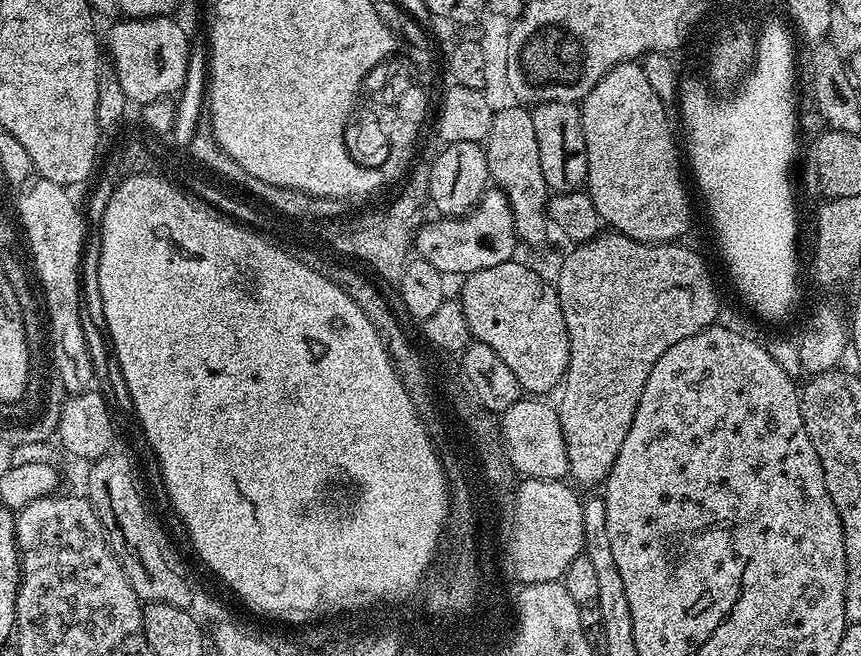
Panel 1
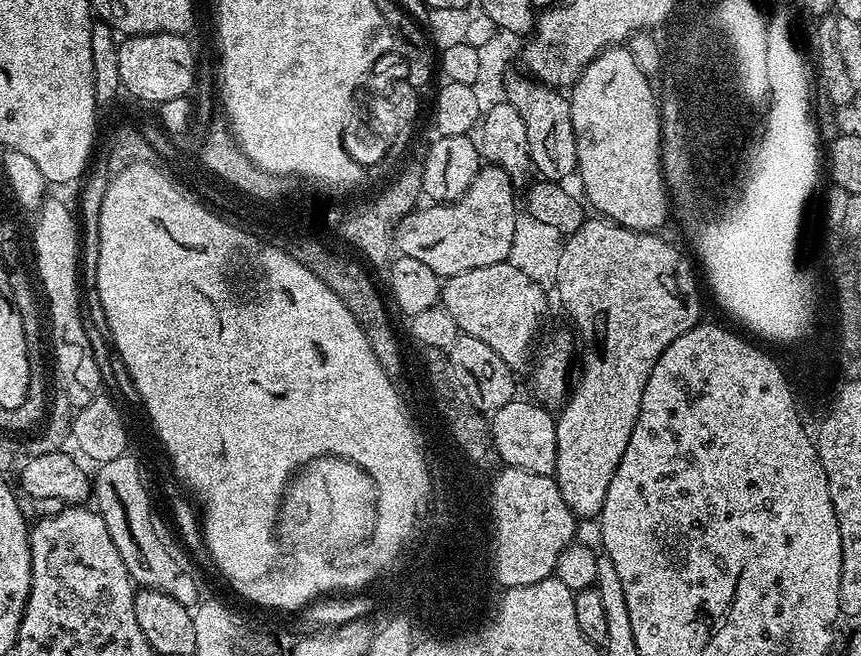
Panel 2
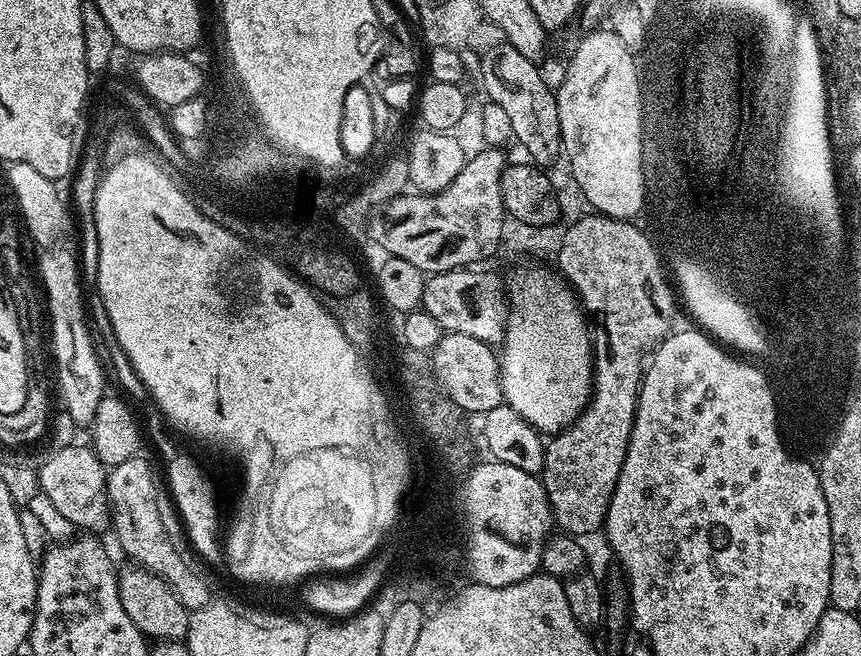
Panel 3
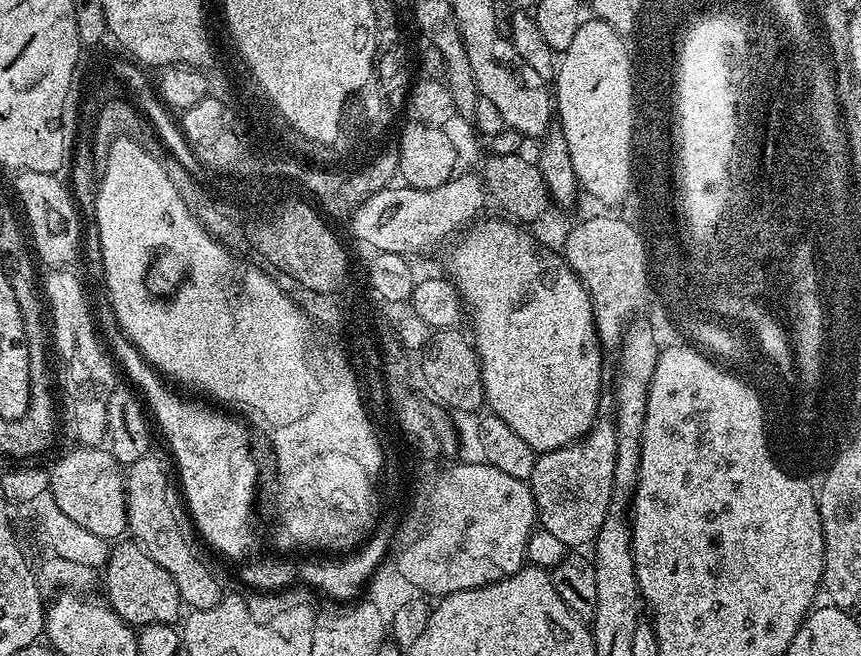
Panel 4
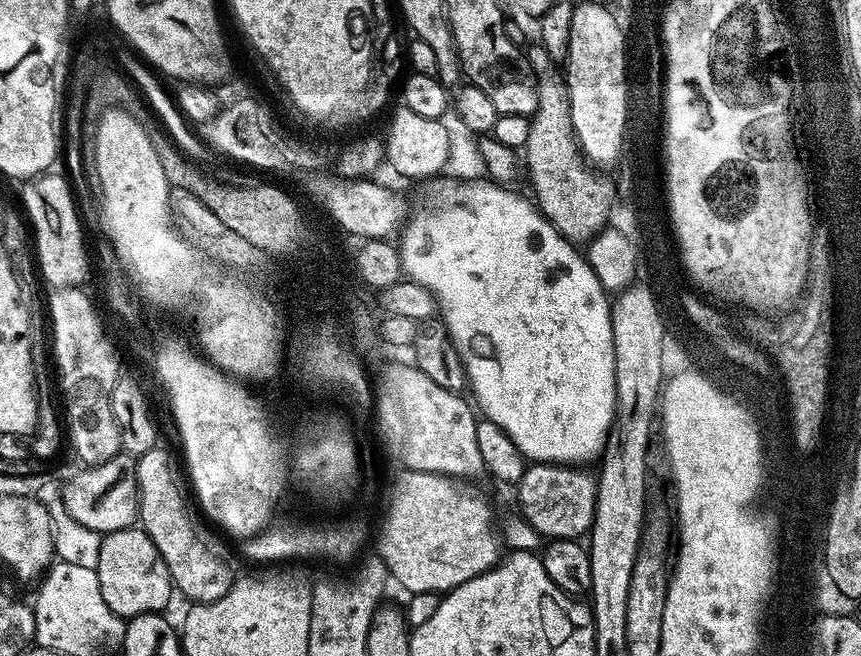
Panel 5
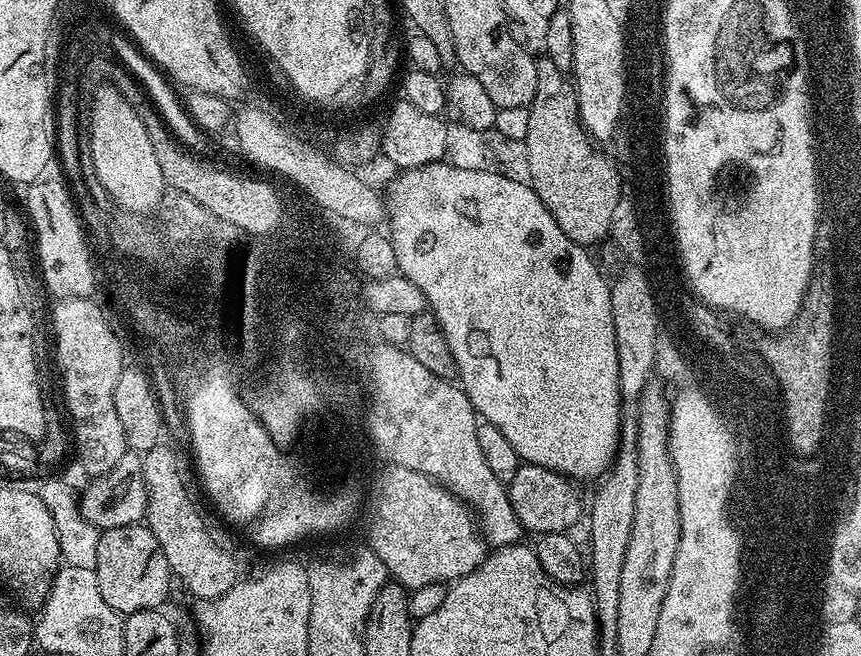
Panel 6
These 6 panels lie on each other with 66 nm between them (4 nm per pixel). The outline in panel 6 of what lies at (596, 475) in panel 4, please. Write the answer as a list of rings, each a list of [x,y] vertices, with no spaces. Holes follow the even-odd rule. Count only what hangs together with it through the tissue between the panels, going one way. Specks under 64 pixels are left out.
[[[521,463],[514,478],[507,481],[506,491],[521,529],[528,531],[529,528],[535,534],[543,534],[572,530],[579,522],[580,515],[583,512],[585,515],[585,501],[584,504],[580,501],[580,492],[575,487],[579,488],[563,472],[555,472],[553,468],[543,468],[537,464]]]

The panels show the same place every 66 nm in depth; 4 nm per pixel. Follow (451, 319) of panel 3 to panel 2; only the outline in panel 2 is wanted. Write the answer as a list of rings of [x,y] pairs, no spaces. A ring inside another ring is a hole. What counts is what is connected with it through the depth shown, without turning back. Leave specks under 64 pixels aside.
[[[507,262],[478,269],[466,270],[456,276],[447,277],[442,284],[442,307],[454,318],[457,329],[465,336],[478,338],[478,342],[486,342],[494,354],[502,358],[513,370],[527,369],[533,359],[532,343],[544,324],[544,315],[548,312],[548,292],[536,284],[526,274]]]

